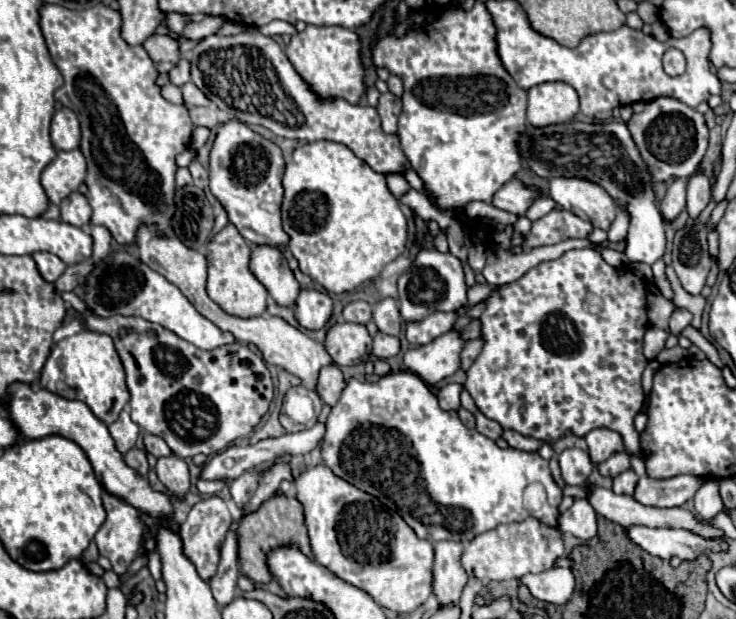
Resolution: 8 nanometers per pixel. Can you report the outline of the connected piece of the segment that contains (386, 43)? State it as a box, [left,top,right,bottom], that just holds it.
[372,2,528,208]

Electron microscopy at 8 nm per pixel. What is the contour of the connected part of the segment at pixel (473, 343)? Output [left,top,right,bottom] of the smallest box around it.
[460,338,482,370]

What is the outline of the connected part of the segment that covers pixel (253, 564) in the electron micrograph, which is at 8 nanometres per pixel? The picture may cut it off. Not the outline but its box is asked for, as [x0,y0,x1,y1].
[238,492,310,582]

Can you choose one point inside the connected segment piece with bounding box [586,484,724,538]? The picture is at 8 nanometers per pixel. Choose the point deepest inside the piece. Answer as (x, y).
(624, 510)

